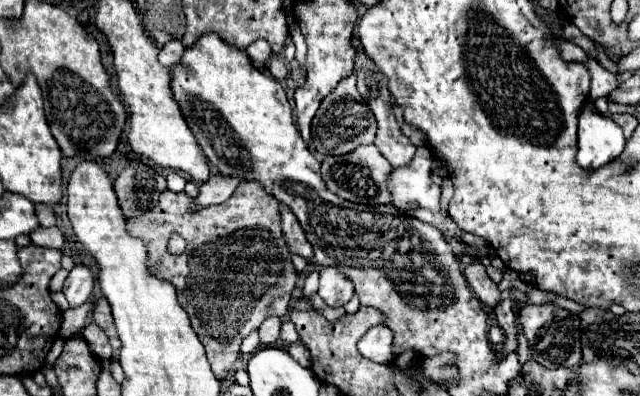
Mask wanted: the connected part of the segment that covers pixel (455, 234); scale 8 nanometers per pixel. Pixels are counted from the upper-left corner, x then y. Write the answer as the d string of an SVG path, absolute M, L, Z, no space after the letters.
M418 148L414 162L402 170L392 170L390 174L390 188L392 188L392 204L398 206L400 210L406 210L406 214L428 222L432 226L436 226L444 236L448 238L456 238L458 242L462 242L462 230L454 224L454 220L450 218L450 214L446 210L442 210L440 206L440 186L436 186L432 182L430 176L430 166L432 166L432 154L428 148Z

